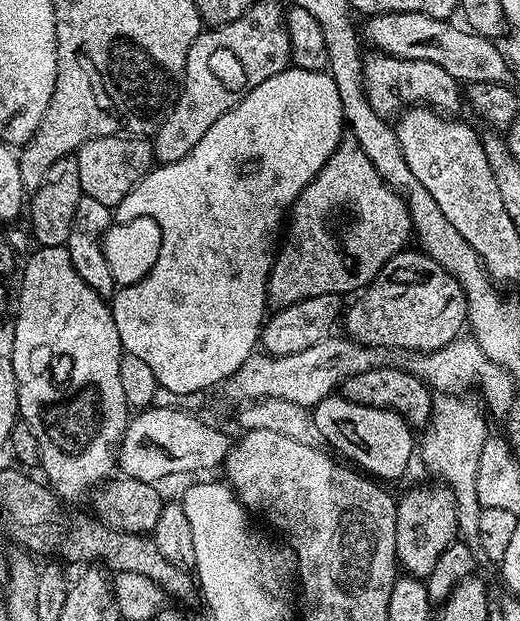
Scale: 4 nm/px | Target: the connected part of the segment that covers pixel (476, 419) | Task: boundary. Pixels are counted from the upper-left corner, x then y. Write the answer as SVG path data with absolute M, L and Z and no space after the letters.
M437 393L433 397L433 412L429 422L423 428L423 434L419 439L419 459L425 462L425 467L434 475L434 480L440 481L444 486L451 489L455 497L455 509L457 510L457 529L460 538L469 547L479 548L479 513L481 505L478 498L478 490L475 489L475 481L479 470L479 457L483 450L484 441L487 438L485 431L486 412L483 410L480 402L472 403L469 397L465 395Z

